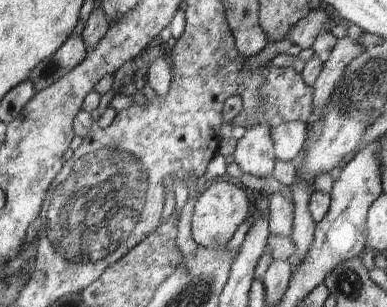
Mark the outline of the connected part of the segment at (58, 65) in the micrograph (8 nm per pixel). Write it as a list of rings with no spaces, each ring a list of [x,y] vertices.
[[[70,35],[60,49],[34,66],[30,72],[28,80],[32,82],[35,92],[52,86],[62,76],[66,76],[70,70],[74,70],[78,63],[87,57],[87,51],[81,36]]]

